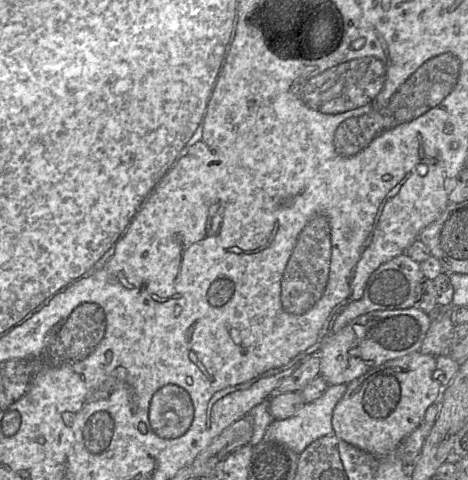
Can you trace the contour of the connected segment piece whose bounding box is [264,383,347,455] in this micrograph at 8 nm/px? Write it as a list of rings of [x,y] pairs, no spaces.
[[[345,383],[329,385],[320,398],[306,403],[294,416],[274,420],[268,426],[264,440],[282,443],[300,455],[312,442],[333,435],[333,410],[346,389]]]

